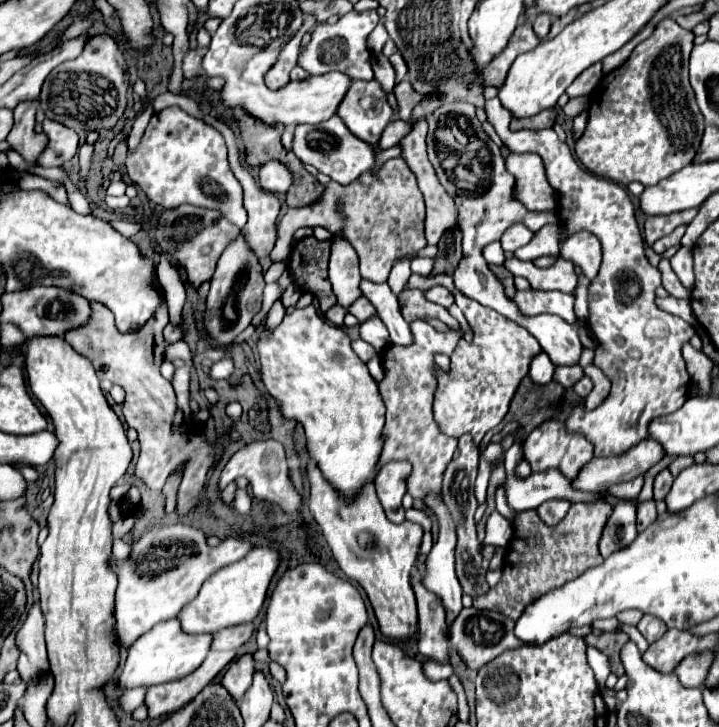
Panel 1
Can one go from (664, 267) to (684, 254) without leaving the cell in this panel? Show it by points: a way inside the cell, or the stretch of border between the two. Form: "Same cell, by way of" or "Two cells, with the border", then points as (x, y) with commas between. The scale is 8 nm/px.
Two cells, with the border (670, 259), (675, 275), (683, 284), (683, 287), (690, 290)

